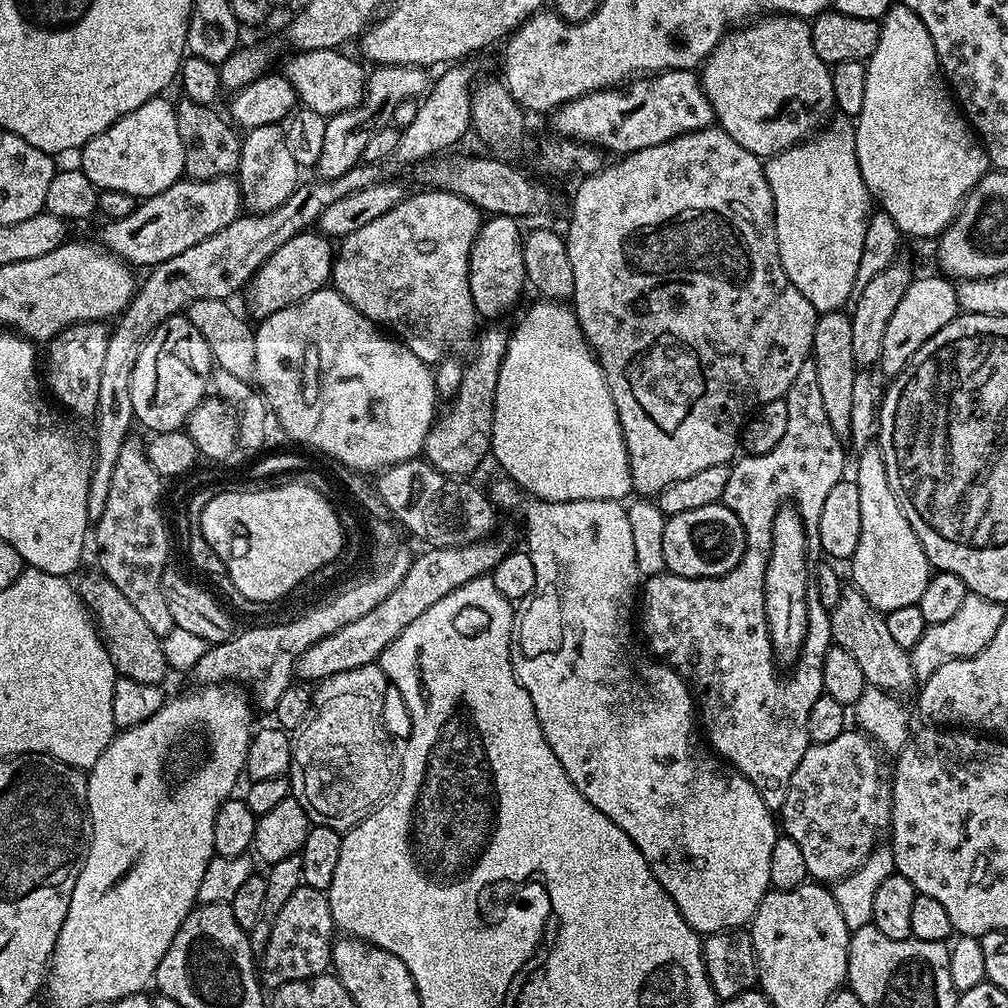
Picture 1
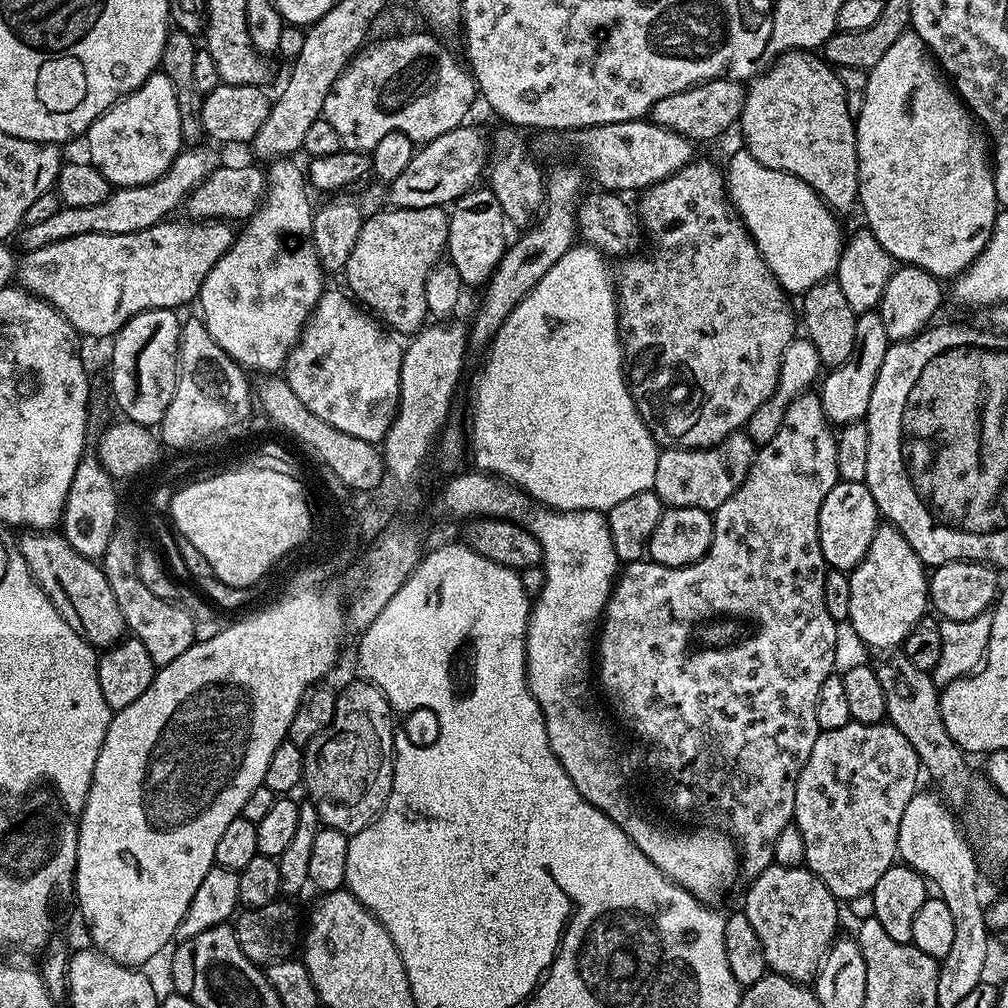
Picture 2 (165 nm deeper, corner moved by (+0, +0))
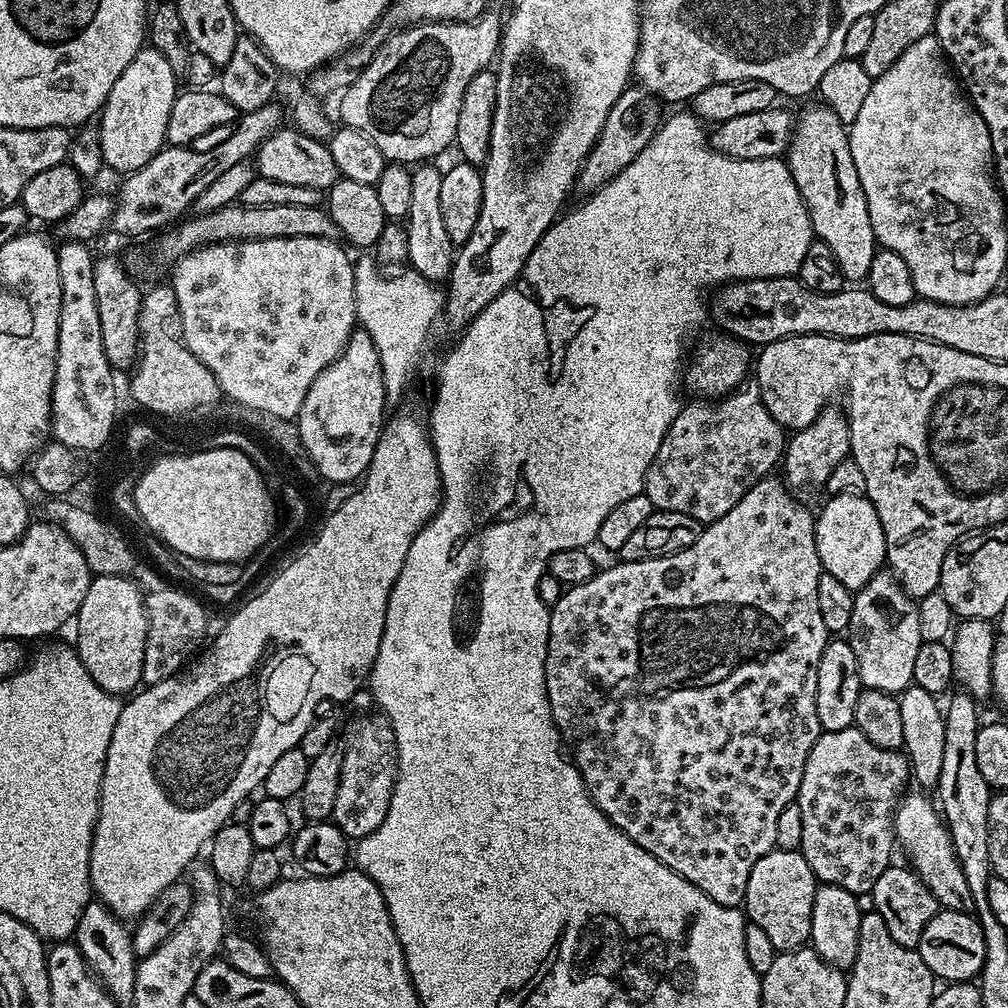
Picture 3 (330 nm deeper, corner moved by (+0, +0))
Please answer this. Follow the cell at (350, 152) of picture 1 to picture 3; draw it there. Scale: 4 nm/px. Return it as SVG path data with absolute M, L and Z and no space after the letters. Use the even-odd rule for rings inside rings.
M492 10L485 11L484 15L471 22L457 22L454 20L438 20L435 22L425 22L423 24L413 24L406 28L401 28L392 33L391 36L381 39L380 49L371 53L368 64L360 71L360 76L349 88L345 88L340 100L340 116L345 125L354 130L358 130L362 134L366 134L366 138L370 138L370 142L374 142L374 146L378 146L378 150L382 150L385 161L395 162L405 166L415 166L421 162L431 161L432 156L436 156L439 152L444 152L449 147L453 147L456 131L458 130L458 110L462 110L462 94L466 92L466 86L470 84L470 78L474 78L474 74L485 71L497 59L498 49L500 46L500 34L502 31L501 17L496 17Z

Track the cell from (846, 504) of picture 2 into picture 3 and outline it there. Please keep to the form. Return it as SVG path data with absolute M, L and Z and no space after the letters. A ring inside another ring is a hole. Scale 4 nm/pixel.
M838 494L825 499L824 509L816 516L816 545L820 567L834 574L842 586L852 593L874 578L886 564L886 538L882 534L882 522L878 522L878 510L867 496L858 494Z

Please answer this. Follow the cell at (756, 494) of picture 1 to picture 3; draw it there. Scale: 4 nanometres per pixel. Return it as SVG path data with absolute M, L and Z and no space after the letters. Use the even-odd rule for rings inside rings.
M772 479L759 480L734 506L734 510L726 510L726 514L722 514L722 518L718 518L701 531L698 542L694 542L694 546L690 546L678 554L670 554L662 558L620 560L615 562L616 564L610 565L609 568L601 567L596 575L590 577L586 582L571 585L558 598L558 602L551 605L548 614L550 634L546 646L546 694L550 702L550 714L554 718L556 729L566 741L567 747L568 744L572 747L570 759L579 770L582 782L586 786L594 806L598 806L598 810L602 810L602 814L606 814L606 818L610 818L610 822L614 826L618 826L618 830L622 830L635 844L642 846L642 850L654 854L654 858L658 858L658 862L670 866L670 870L674 870L682 878L686 878L694 886L698 886L698 890L702 890L707 896L714 898L714 902L731 908L740 908L743 905L746 882L750 882L750 870L754 866L754 862L758 862L758 858L762 858L767 852L776 848L778 818L784 807L795 801L802 782L802 770L806 766L806 758L810 758L810 750L822 731L818 722L818 706L816 705L818 662L822 662L822 650L828 645L830 633L826 630L826 622L822 622L822 613L818 611L818 578L822 569L816 545L816 516L806 505L799 504L792 497L795 495L789 491L783 479Z

